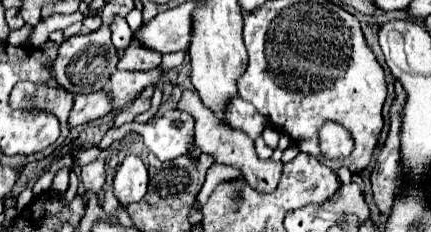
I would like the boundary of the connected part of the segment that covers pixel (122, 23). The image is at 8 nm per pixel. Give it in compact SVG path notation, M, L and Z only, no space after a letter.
M115 16L113 18L113 24L109 28L111 28L111 34L113 34L115 48L119 48L119 50L127 48L129 40L131 40L131 34L133 34L133 30L127 24L127 20L123 16Z

